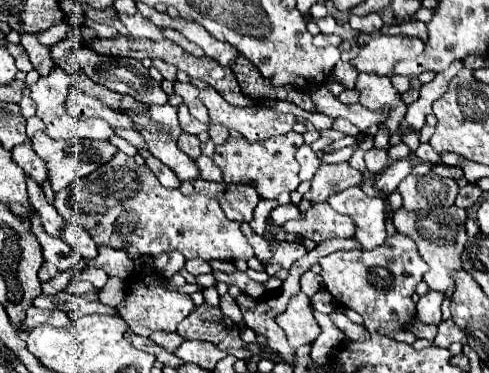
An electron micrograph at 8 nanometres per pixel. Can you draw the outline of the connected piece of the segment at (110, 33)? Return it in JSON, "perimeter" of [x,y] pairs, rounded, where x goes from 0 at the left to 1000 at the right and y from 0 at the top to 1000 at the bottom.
{"perimeter":[[[182,48],[174,51],[174,67],[188,72],[198,86],[200,97],[209,102],[221,105],[241,94],[241,86],[233,72],[219,64],[198,62]]]}

